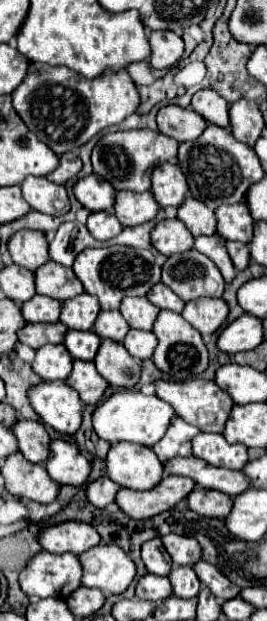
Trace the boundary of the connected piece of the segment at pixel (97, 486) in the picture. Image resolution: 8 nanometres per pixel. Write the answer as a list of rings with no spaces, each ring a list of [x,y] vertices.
[[[103,476],[103,478],[99,478],[99,480],[95,480],[95,482],[91,482],[87,486],[87,498],[89,498],[89,502],[93,506],[105,508],[105,506],[109,506],[109,504],[115,502],[115,496],[117,496],[119,488],[121,486],[117,482],[113,482],[111,478]]]

